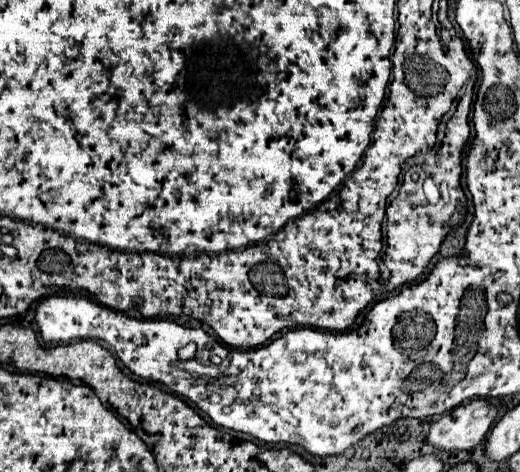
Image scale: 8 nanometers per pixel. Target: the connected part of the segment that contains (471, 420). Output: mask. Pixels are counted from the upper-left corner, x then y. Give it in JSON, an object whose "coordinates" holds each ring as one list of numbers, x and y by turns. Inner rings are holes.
{"coordinates":[[470,400,446,412,430,426,428,444,446,452,478,446,496,418,496,406,486,400]]}

